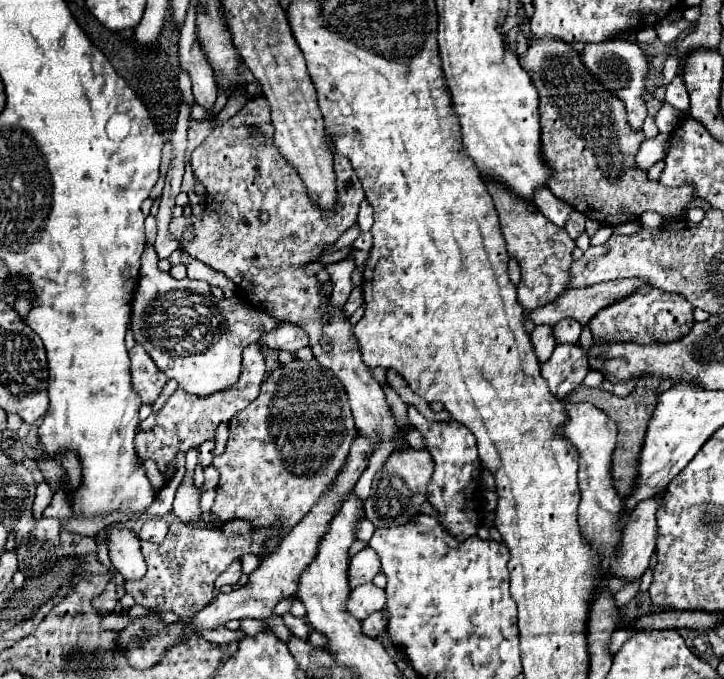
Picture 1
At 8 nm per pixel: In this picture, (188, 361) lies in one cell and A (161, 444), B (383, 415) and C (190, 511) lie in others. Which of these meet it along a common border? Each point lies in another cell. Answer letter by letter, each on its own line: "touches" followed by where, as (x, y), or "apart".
A: touches (226, 390)
B: touches (262, 308)
C: apart

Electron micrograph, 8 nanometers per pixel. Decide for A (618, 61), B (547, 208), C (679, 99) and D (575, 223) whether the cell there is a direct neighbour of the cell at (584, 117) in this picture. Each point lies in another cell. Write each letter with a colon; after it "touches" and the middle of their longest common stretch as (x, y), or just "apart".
A: touches (609, 92)
B: touches (558, 198)
C: apart
D: touches (580, 212)

